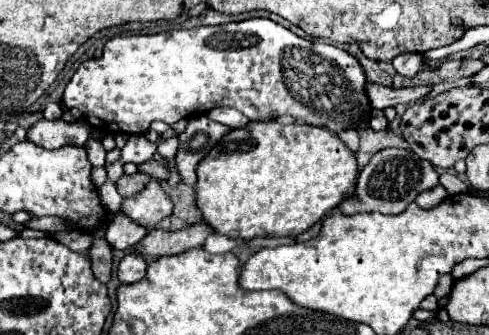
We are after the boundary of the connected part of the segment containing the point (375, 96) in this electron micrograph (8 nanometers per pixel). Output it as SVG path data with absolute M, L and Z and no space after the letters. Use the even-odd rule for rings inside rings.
M368 83L368 87L364 87L368 101L372 103L374 109L386 109L386 107L394 107L398 103L412 103L420 97L424 97L430 87L406 87L406 89L394 89L394 87L384 87L384 85L376 85L376 83Z

